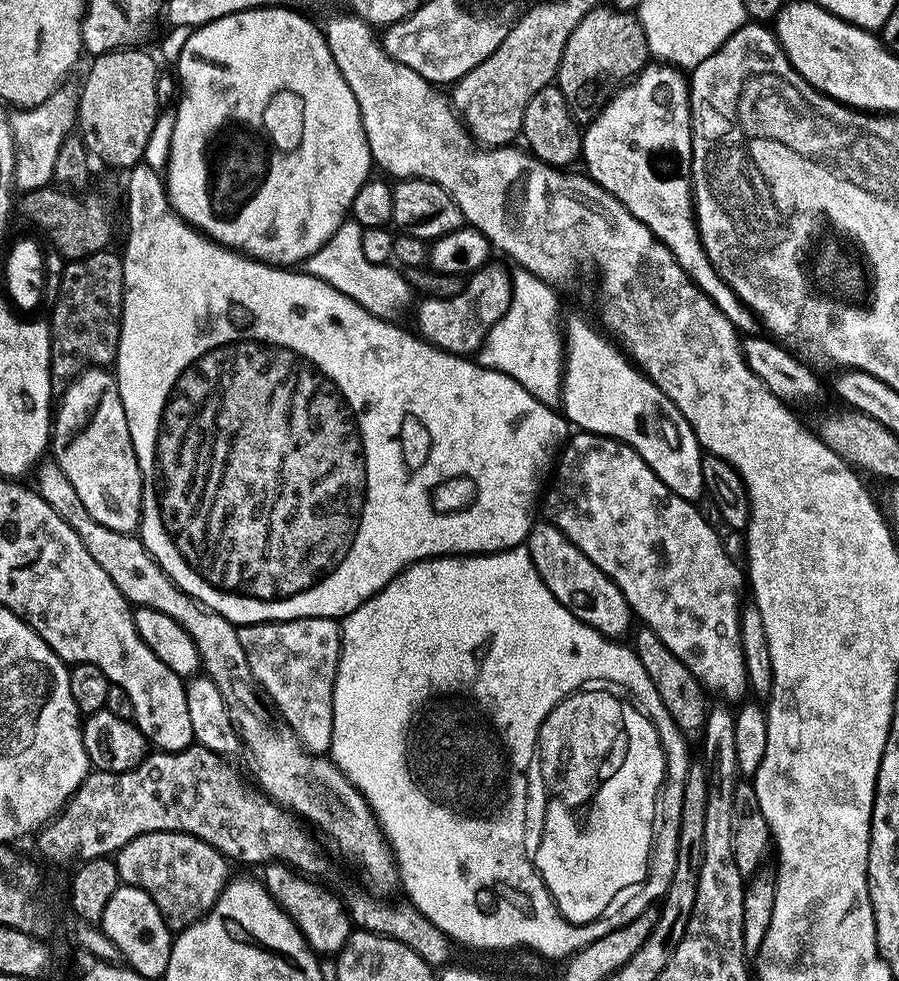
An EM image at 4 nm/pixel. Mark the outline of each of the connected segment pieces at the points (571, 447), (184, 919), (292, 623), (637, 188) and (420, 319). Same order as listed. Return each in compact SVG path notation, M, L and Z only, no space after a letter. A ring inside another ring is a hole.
M580 432L567 441L566 447L559 457L554 479L547 489L546 499L542 504L542 512L548 515L545 517L555 524L558 530L562 530L562 534L566 534L566 538L570 538L570 542L574 542L574 546L578 546L578 550L582 550L582 554L586 554L586 558L590 558L590 562L594 562L594 566L598 566L598 570L602 570L619 586L626 602L638 617L639 623L645 628L654 630L654 634L658 634L658 638L662 638L662 642L666 642L666 646L670 646L670 650L674 650L674 654L678 654L678 658L682 658L682 662L686 662L690 674L694 674L694 678L698 678L698 682L704 685L709 693L717 692L718 695L725 696L728 700L741 699L740 701L743 701L745 699L743 696L747 697L750 692L742 634L740 633L742 611L740 599L744 596L744 588L746 592L746 572L741 565L739 568L728 557L728 552L724 549L719 534L704 521L703 514L696 508L699 507L693 501L678 498L678 494L670 491L658 478L658 474L654 474L654 470L650 470L648 463L629 444L622 444L619 440L612 440L609 436L596 436L593 432Z
M151 832L126 846L115 857L121 881L129 888L154 888L154 902L173 930L185 930L203 920L230 883L230 861L206 842L184 832Z
M281 620L274 624L249 624L241 627L240 637L242 638L242 646L250 658L250 670L254 670L256 683L266 693L267 699L274 705L275 711L291 726L294 734L298 734L298 738L309 752L317 754L331 753L332 743L334 742L334 690L336 689L336 679L340 669L340 651L344 649L341 625L335 620Z
M656 62L651 66L644 69L627 88L620 89L615 96L608 102L607 108L587 125L586 131L582 136L582 164L586 167L587 175L591 176L596 183L601 184L611 196L618 198L622 203L630 209L638 219L648 225L648 228L652 233L658 237L661 242L668 247L670 252L674 254L676 261L686 270L686 274L692 280L693 284L696 284L706 293L710 298L710 302L714 302L714 306L718 306L718 310L722 310L722 314L726 314L726 318L737 328L741 333L752 334L757 331L756 324L758 325L758 317L755 312L752 311L748 305L743 304L738 297L734 294L734 290L728 287L728 283L725 282L716 271L716 267L710 262L707 251L704 248L703 241L700 240L700 231L698 229L697 218L694 215L694 197L693 197L693 180L692 180L692 159L694 158L694 146L692 145L692 93L690 91L690 80L687 75L681 69L673 68L671 66L665 66L663 63Z
M489 263L487 268L471 277L469 284L472 285L465 292L458 293L453 300L426 301L416 312L419 335L452 356L475 357L488 341L490 330L494 330L494 326L506 318L512 305L513 273L508 273L496 263Z

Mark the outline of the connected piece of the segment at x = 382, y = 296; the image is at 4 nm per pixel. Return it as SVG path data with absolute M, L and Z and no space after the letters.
M345 222L316 256L311 256L306 262L307 275L317 276L322 282L334 286L342 294L346 294L354 302L361 304L367 312L383 317L384 308L388 312L396 312L408 304L412 296L412 288L403 271L395 270L392 266L375 265L366 258L363 249L365 228L355 222Z

